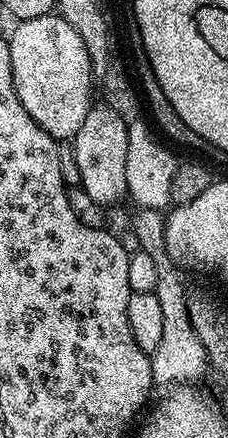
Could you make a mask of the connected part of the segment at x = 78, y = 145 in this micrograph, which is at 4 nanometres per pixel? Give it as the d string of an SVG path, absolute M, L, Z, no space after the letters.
M109 104L94 105L87 112L87 120L83 120L79 132L71 139L73 146L73 166L77 169L76 181L91 196L95 204L110 208L122 197L128 195L126 177L128 128Z

